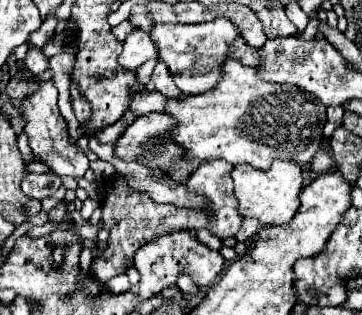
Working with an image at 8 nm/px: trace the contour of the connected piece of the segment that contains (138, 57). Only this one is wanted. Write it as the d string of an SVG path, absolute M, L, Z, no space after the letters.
M136 29L126 37L124 49L118 55L118 63L122 69L134 71L148 59L154 59L154 43L150 41L148 33Z

